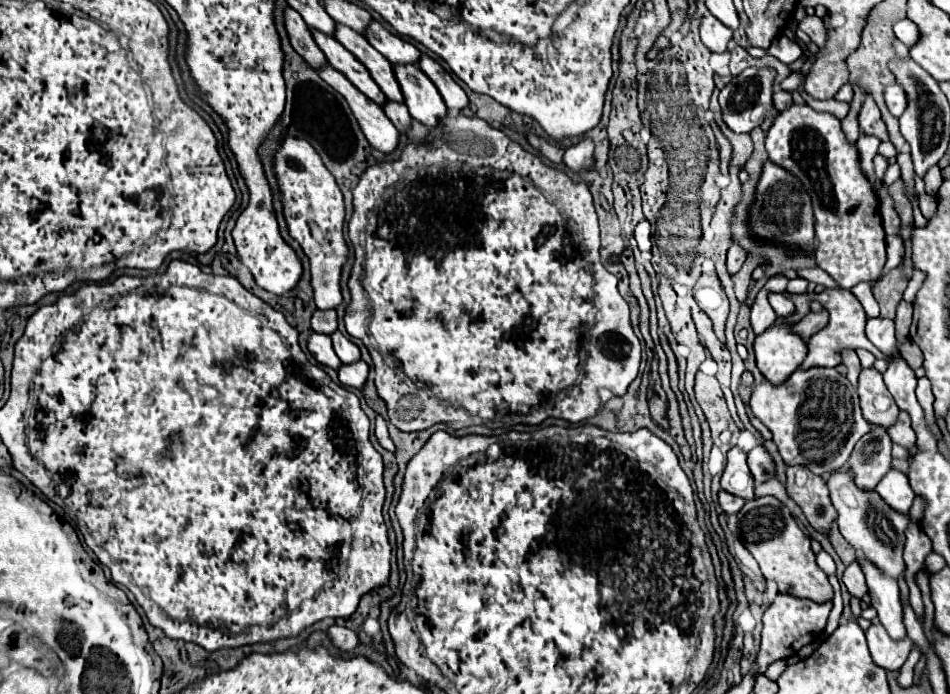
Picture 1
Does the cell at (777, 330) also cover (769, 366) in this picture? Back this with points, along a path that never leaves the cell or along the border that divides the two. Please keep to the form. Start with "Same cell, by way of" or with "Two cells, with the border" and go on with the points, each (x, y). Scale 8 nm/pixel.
Same cell, by way of (769, 358)

